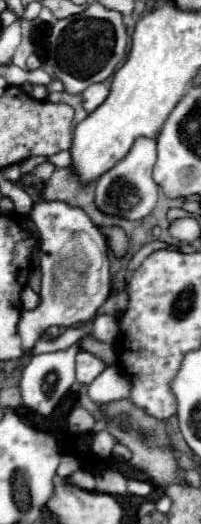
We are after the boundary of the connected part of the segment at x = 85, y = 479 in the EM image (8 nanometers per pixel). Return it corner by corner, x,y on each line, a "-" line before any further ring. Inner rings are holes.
78,470
78,472
72,474
68,480
70,480
72,484
84,488
84,490
94,490
94,476
92,476
90,472
86,472
86,470

